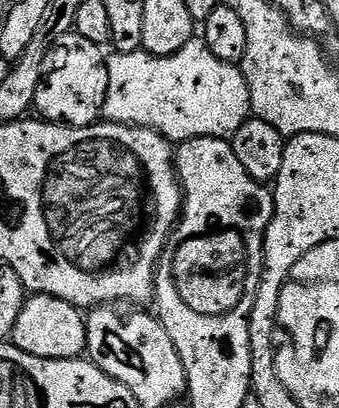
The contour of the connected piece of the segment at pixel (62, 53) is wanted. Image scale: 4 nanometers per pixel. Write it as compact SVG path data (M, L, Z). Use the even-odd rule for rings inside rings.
M75 32L62 35L54 43L53 49L49 51L49 56L47 56L43 66L43 81L38 87L34 106L36 112L46 122L73 127L90 127L98 122L104 107L105 94L108 93L109 83L108 60L106 54L103 55L103 51L104 48L100 44L88 41Z

